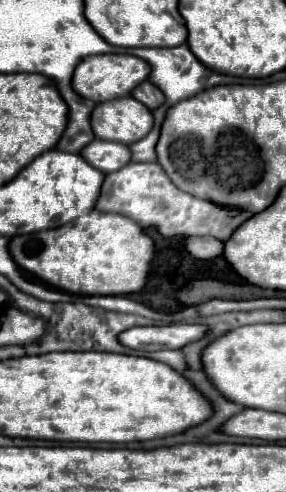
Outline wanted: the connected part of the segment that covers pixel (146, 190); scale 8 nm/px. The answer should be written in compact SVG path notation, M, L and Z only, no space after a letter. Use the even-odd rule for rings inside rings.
M128 163L122 169L108 173L102 183L102 197L96 201L98 211L120 213L134 219L140 227L158 227L164 237L188 237L188 235L212 235L220 241L226 241L234 227L244 223L252 213L242 213L230 207L218 207L210 201L196 199L178 191L166 179L166 173L158 163ZM108 195L108 197L106 197Z

